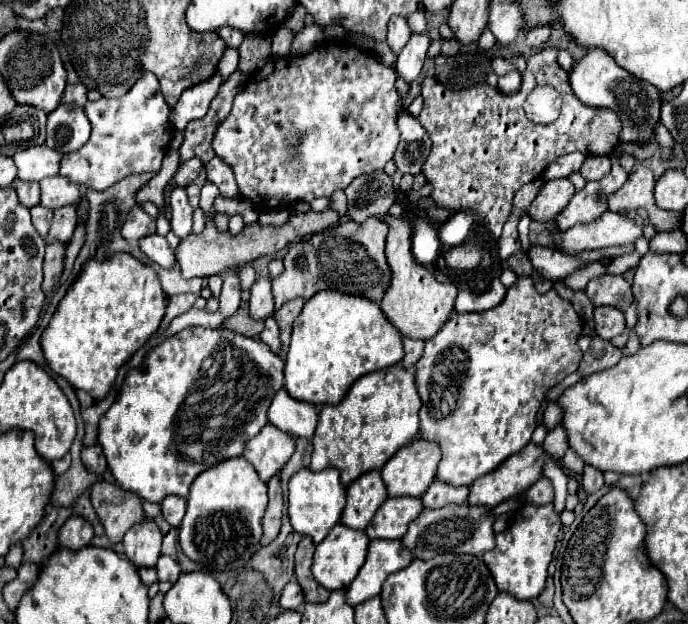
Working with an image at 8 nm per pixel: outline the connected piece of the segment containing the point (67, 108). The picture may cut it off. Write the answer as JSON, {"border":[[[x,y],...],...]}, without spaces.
{"border":[[[60,104],[48,114],[46,146],[58,152],[76,152],[90,138],[90,120],[76,104]]]}

